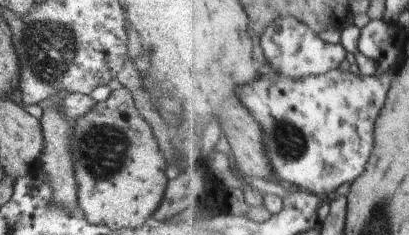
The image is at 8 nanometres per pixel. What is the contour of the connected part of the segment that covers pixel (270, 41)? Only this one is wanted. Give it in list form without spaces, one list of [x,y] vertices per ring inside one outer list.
[[[290,16],[284,20],[277,19],[264,34],[261,46],[270,65],[277,70],[277,74],[288,76],[292,80],[300,80],[306,76],[326,74],[331,70],[339,69],[346,60],[348,51],[342,44],[331,44],[320,38],[318,33],[299,18]]]

